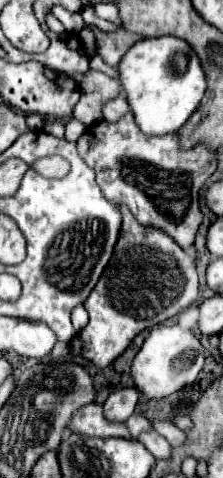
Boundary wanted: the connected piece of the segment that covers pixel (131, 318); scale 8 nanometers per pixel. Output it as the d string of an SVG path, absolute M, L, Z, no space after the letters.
M122 208L122 218L114 256L84 302L90 322L80 332L80 340L84 342L82 356L98 368L112 364L136 334L180 314L198 300L198 274L194 260L162 230L142 228L142 224L130 216L128 208Z

